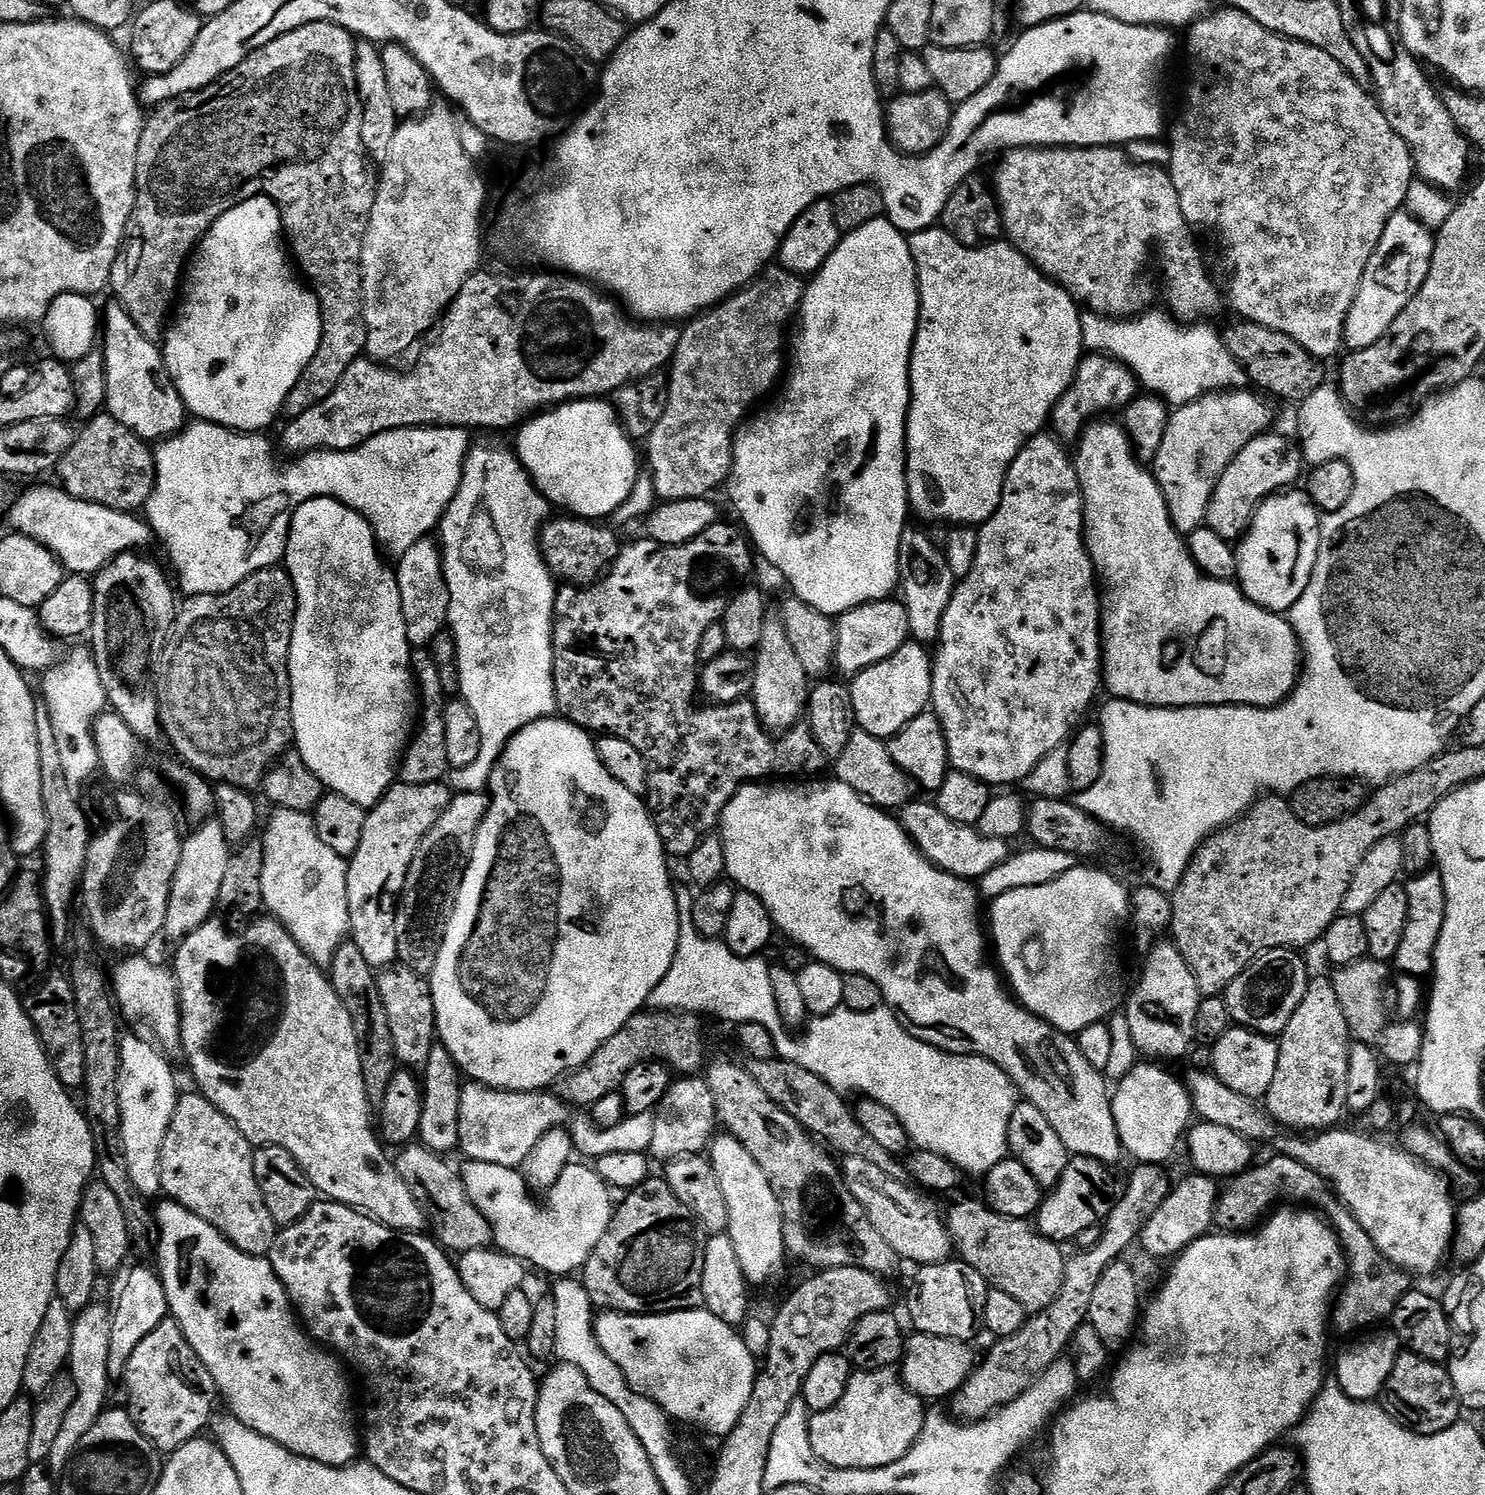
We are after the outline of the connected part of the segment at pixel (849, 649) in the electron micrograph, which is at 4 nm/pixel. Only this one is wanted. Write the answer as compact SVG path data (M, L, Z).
M899 599L875 600L857 608L844 612L835 621L836 626L836 662L835 667L841 668L854 678L862 670L890 658L894 650L898 650L910 640L910 618L906 614L903 603Z

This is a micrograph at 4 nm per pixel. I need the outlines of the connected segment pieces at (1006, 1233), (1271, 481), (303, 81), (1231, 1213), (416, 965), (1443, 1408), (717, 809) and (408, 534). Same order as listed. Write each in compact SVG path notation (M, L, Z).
M964 1200L946 1212L946 1227L952 1235L952 1242L959 1259L974 1266L978 1274L992 1288L1003 1290L1012 1295L1030 1314L1046 1310L1062 1290L1066 1256L1060 1253L1061 1245L1055 1240L1048 1240L1028 1220L1015 1220L998 1214L987 1203L976 1200Z
M1269 430L1254 438L1246 446L1242 446L1242 450L1238 450L1230 466L1226 466L1222 478L1218 478L1218 486L1214 486L1214 494L1206 510L1206 527L1214 530L1214 534L1219 534L1221 538L1239 541L1262 501L1278 492L1291 489L1295 485L1292 483L1299 478L1300 471L1302 476L1305 468L1303 451L1289 437Z
M314 22L306 26L298 26L298 30L290 30L290 34L282 34L278 38L274 38L274 42L266 42L266 46L254 50L254 54L250 54L241 64L234 66L234 70L230 70L210 86L185 96L179 96L165 104L155 105L153 112L156 113L145 119L144 129L138 142L136 201L134 210L130 214L130 222L124 231L124 240L120 243L118 258L112 267L110 292L116 295L113 297L126 309L130 318L134 318L134 326L138 326L138 330L142 330L142 334L146 334L146 338L159 341L169 323L170 313L173 311L174 301L177 299L178 289L182 284L182 273L185 271L192 253L195 252L197 244L200 243L200 239L210 230L210 226L214 226L214 222L218 222L218 218L222 218L222 214L226 214L226 210L230 210L233 204L241 204L255 196L268 196L275 204L280 205L282 231L290 245L291 255L294 257L299 271L306 277L307 283L318 298L320 317L324 323L324 333L320 339L318 354L314 354L314 358L310 358L310 366L306 370L302 370L302 378L298 378L298 383L294 386L294 390L290 390L284 403L283 415L288 418L306 414L306 410L310 410L310 406L318 406L318 402L322 402L322 398L330 398L330 394L334 394L338 382L342 382L342 374L346 374L346 370L350 370L352 363L365 355L368 347L368 328L364 324L364 291L360 273L360 255L364 235L370 222L370 214L374 210L377 181L374 179L373 173L372 176L368 173L370 160L362 146L362 110L354 82L356 46L357 41L352 33L347 32L342 26L334 26L330 22Z
M1276 1154L1273 1157L1273 1160L1268 1160L1265 1164L1257 1163L1240 1175L1231 1177L1225 1183L1228 1184L1225 1188L1223 1185L1216 1202L1215 1227L1228 1234L1255 1229L1269 1215L1268 1207L1281 1202L1311 1206L1319 1210L1336 1229L1340 1245L1344 1247L1344 1254L1348 1258L1348 1275L1335 1297L1330 1313L1331 1327L1335 1331L1337 1328L1340 1332L1360 1334L1379 1325L1379 1320L1387 1321L1398 1302L1402 1302L1402 1298L1410 1290L1409 1273L1380 1253L1370 1234L1362 1230L1358 1218L1354 1218L1354 1214L1340 1203L1328 1183L1318 1174L1314 1174L1310 1166L1302 1166L1302 1162L1294 1162L1294 1158L1289 1156Z
M484 792L455 793L442 818L434 822L430 834L426 834L422 846L418 846L414 854L396 913L396 958L399 963L423 976L432 973L438 962L446 926L450 922L450 914L454 914L456 895L472 861L478 830L488 813L489 801Z
M1407 1350L1401 1351L1394 1364L1394 1370L1390 1371L1389 1380L1385 1383L1382 1393L1382 1407L1397 1422L1405 1424L1410 1431L1418 1434L1438 1434L1442 1430L1450 1430L1450 1426L1454 1426L1461 1419L1460 1412L1462 1413L1462 1405L1456 1397L1454 1382L1450 1378L1447 1367L1443 1363L1427 1360Z
M718 522L714 526L710 526L710 530L702 530L702 534L698 534L698 538L694 538L682 546L662 546L647 538L636 540L633 544L625 543L601 579L595 581L591 586L564 586L556 593L556 617L552 620L552 653L554 654L556 706L559 715L593 734L626 738L626 742L630 742L630 746L634 746L634 750L638 750L638 754L642 754L648 771L648 795L646 797L648 811L651 812L652 818L656 822L656 829L664 843L665 853L672 858L675 856L687 858L694 850L694 846L698 846L698 842L702 842L705 836L717 831L721 814L726 810L730 798L734 798L734 794L743 784L760 782L765 778L812 778L820 774L818 772L823 770L824 763L826 763L822 746L818 746L807 723L798 723L793 728L789 728L787 732L775 736L761 724L760 715L756 713L756 705L752 703L751 699L745 698L733 704L711 702L696 704L702 667L702 661L698 654L698 642L702 642L702 634L706 634L707 628L723 621L726 606L730 606L732 597L747 581L744 579L747 576L749 579L754 572L752 569L754 548L750 543L750 537L743 527L733 524Z
M197 419L195 422L185 423L184 427L174 436L167 440L159 441L155 445L154 455L156 457L156 485L150 494L146 505L147 523L152 525L153 533L164 540L168 540L168 556L172 559L172 564L176 567L176 572L180 575L179 591L184 594L201 596L202 594L222 594L226 590L234 590L243 580L251 574L263 568L277 567L283 561L284 551L288 545L288 531L292 525L292 514L298 506L305 504L307 500L317 500L320 496L325 496L331 500L342 502L348 508L353 508L359 516L372 528L372 533L376 536L376 543L389 557L398 558L414 546L414 542L425 539L428 532L437 527L440 519L444 517L444 511L450 506L454 494L460 485L460 479L464 473L464 459L468 457L470 447L469 433L463 428L399 428L378 434L370 438L361 448L351 448L345 452L305 452L297 455L289 464L279 464L276 461L276 452L272 449L272 444L264 434L249 434L247 432L237 432L231 428L223 428L220 424L212 424L209 420Z

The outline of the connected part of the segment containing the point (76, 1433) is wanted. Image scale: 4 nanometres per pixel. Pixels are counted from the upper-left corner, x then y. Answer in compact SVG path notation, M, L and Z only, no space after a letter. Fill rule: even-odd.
M100 1303L89 1304L72 1321L68 1368L76 1387L76 1397L74 1406L70 1406L70 1411L66 1414L65 1421L62 1422L62 1431L58 1434L57 1441L54 1442L54 1450L47 1458L51 1471L56 1474L63 1473L67 1468L68 1461L80 1447L82 1438L86 1438L86 1434L94 1426L94 1422L98 1422L98 1418L106 1411L106 1405L109 1403L107 1402L108 1383L110 1383L108 1367L110 1366L113 1309L109 1305L107 1308L106 1305Z

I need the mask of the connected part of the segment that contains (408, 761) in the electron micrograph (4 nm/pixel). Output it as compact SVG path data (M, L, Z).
M418 648L413 651L412 674L418 685L419 699L422 701L422 715L402 757L402 767L398 776L406 784L438 784L449 775L450 771L446 754L446 718L444 717L446 693L436 660L428 648Z

